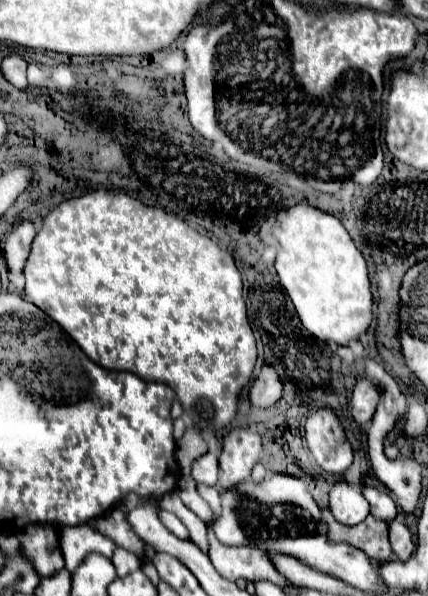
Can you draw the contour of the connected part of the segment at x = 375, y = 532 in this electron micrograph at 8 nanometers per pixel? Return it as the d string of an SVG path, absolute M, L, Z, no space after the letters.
M323 511L323 519L327 519L329 525L329 539L333 543L349 543L353 547L359 547L367 555L373 555L373 559L391 559L391 543L389 543L389 521L375 519L369 515L363 523L355 527L347 527L337 523L331 517L331 511Z

